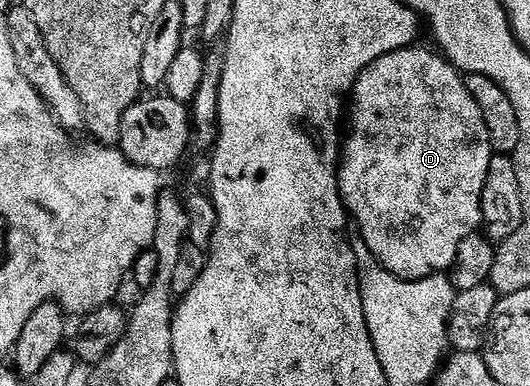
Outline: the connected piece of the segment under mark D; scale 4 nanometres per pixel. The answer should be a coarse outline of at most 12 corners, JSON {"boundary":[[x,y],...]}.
{"boundary":[[422,45],[348,99],[338,188],[408,281],[483,226],[496,152],[463,72]]}

